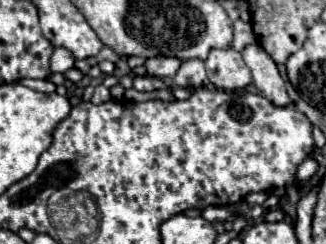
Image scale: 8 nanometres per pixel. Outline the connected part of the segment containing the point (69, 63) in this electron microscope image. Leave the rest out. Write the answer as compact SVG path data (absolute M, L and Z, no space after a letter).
M58 47L50 57L50 71L52 73L64 73L64 71L68 71L72 67L74 67L74 59L72 59L70 51Z

